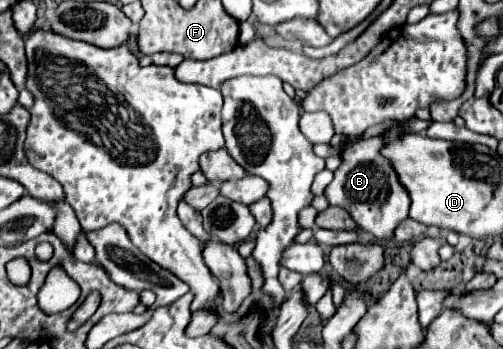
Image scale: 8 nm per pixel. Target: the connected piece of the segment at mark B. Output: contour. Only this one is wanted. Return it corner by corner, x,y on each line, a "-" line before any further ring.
405,128
387,130
373,138
365,138
365,140
357,138
355,142
349,142
341,152
341,166
335,170
333,182
325,188
325,196
331,206
339,206
347,210
361,230
367,230
377,238
393,236
393,230
407,218
409,212
407,190
399,182
397,172
391,168
391,162
379,152
387,144
387,136
391,132
399,136
405,134
407,130

